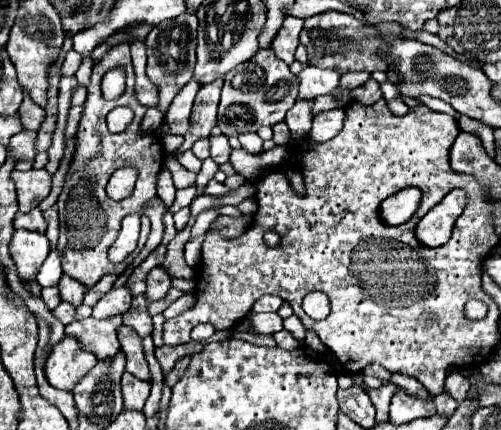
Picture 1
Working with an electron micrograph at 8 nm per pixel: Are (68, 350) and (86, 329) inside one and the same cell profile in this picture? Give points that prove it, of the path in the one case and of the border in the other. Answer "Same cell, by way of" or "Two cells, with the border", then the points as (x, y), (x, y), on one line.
Two cells, with the border (66, 336), (75, 339), (76, 343), (79, 343), (84, 351), (95, 355), (98, 360)

